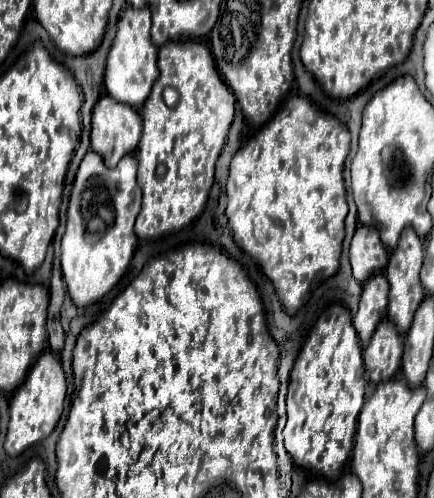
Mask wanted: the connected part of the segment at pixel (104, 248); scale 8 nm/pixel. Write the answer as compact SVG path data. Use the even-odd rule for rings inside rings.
M89 150L79 166L79 172L71 190L71 200L69 200L69 210L67 210L67 230L61 242L63 280L67 284L67 292L71 300L77 306L89 306L93 302L99 302L119 282L119 278L127 270L135 244L137 244L133 224L139 210L141 210L141 186L137 182L135 156L127 154L115 168L107 168L103 164L103 158L95 154L93 150Z

